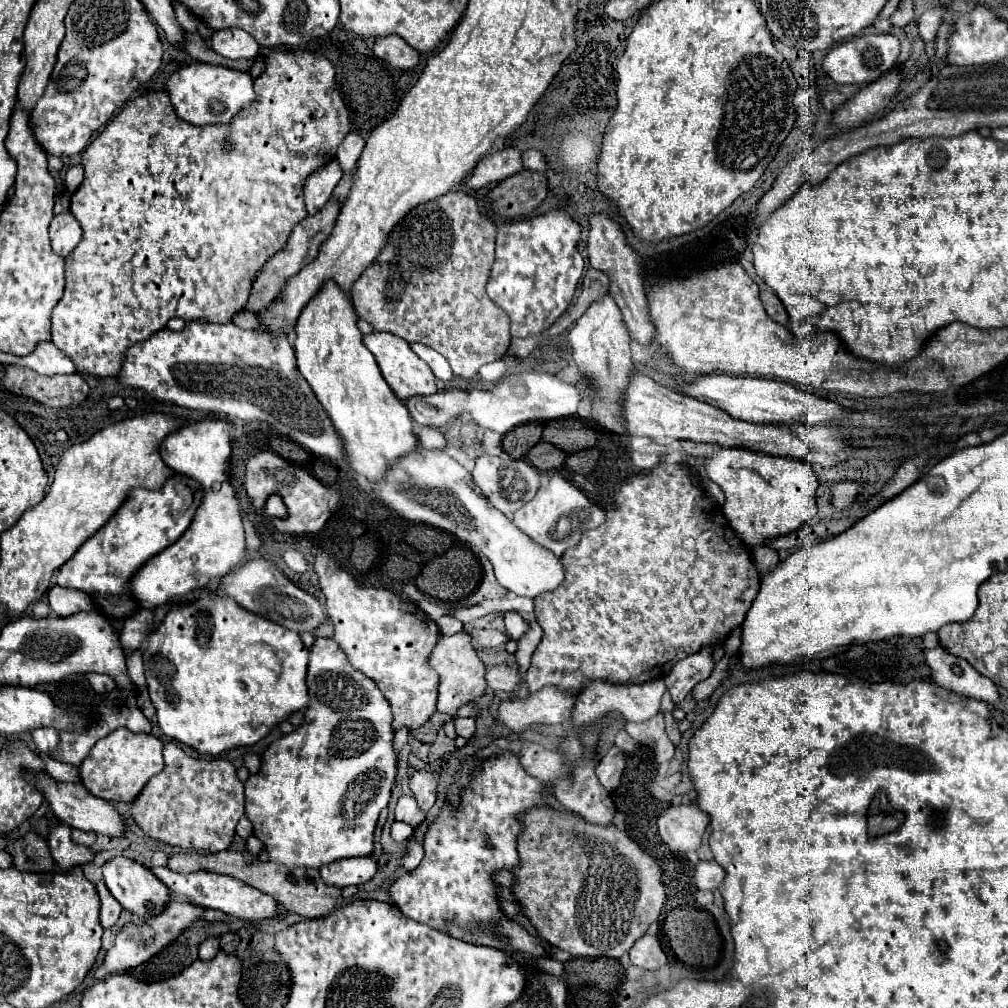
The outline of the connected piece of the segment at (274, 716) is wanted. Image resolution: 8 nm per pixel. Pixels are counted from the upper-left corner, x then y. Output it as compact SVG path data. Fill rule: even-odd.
M210 594L188 606L174 606L160 628L146 638L142 652L148 692L156 706L160 730L164 736L204 756L218 756L230 748L252 746L268 736L270 730L292 712L308 708L308 648L300 640L300 634L246 612L230 598L216 598Z

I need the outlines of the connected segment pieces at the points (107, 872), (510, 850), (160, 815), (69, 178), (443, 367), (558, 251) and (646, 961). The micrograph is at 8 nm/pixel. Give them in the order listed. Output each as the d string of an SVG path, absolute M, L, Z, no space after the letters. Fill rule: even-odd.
M124 856L112 858L102 866L102 872L104 872L104 884L110 890L110 894L122 904L122 908L130 910L132 914L138 914L142 918L156 916L164 910L164 906L170 900L168 888L148 868L144 868L142 864L138 864L130 858L124 858Z
M512 754L482 764L474 774L474 782L464 792L458 812L452 806L444 806L438 820L430 824L420 866L390 886L390 896L398 908L408 918L436 930L444 928L446 922L456 922L460 928L470 928L474 922L486 926L502 916L492 874L516 866L516 836L522 828L516 814L532 806L544 806L544 790L552 798L550 784L528 776ZM486 842L492 842L492 848Z
M174 742L164 744L164 760L164 770L150 778L132 802L136 824L154 840L170 846L208 852L226 850L238 820L244 816L244 784L238 780L236 768L224 758L190 756Z
M72 166L72 168L66 172L66 188L68 188L70 192L74 192L74 190L78 188L78 184L82 182L82 178L84 178L82 166Z
M410 344L410 348L414 350L414 354L416 354L418 358L422 358L422 360L432 368L434 376L436 376L440 382L452 380L452 376L454 376L454 374L452 374L452 368L450 368L448 360L446 360L442 354L438 354L436 350L432 350L432 348L424 346L424 344Z
M562 210L504 224L498 230L496 260L486 288L488 296L508 314L514 338L538 336L570 306L584 270L584 260L576 248L578 238L580 224Z
M644 934L640 940L636 940L636 944L630 948L630 964L644 970L658 970L662 964L666 964L666 954L662 952L658 938Z

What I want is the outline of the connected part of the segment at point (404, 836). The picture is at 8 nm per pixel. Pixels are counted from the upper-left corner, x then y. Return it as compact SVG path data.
M402 822L392 824L392 838L394 840L408 840L410 836L412 836L412 828L408 824L402 824Z

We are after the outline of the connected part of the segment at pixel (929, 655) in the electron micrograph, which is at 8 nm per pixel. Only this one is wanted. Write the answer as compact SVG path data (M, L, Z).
M944 648L926 650L926 664L932 670L932 680L956 694L984 700L990 706L996 706L1000 702L996 684L978 674L966 660L952 656Z

